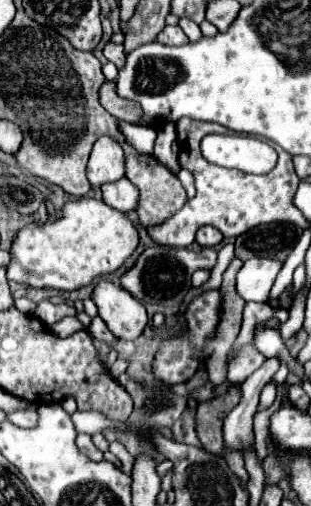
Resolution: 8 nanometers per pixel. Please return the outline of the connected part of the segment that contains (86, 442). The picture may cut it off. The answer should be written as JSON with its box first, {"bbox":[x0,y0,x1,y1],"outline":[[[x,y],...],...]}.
{"bbox":[76,433,104,461],"outline":[[[80,433],[80,435],[76,437],[76,447],[78,447],[86,457],[90,457],[92,461],[102,461],[102,459],[104,459],[104,457],[102,457],[102,451],[98,451],[98,449],[94,447],[92,437],[86,435],[86,433]]]}

